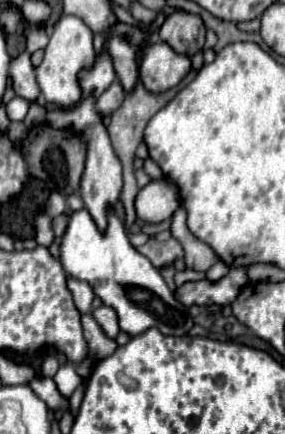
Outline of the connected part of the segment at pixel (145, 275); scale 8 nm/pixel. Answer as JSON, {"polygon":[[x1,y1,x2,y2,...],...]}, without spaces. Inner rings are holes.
{"polygon":[[87,210,73,212,61,240,63,270,73,278,91,284,93,292,103,300,103,304,117,312,119,326,125,334,137,336,147,328,157,328,167,336,185,336,193,328,189,308,177,302,159,270,131,246,127,232,115,214,109,216,107,232,101,234]]}

